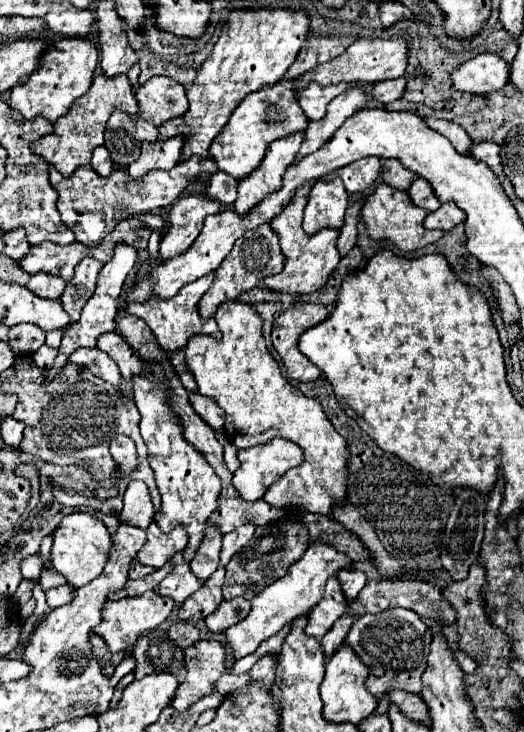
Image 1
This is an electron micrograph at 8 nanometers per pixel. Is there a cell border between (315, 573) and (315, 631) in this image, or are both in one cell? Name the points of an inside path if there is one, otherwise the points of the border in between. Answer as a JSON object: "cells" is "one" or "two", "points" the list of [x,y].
{"cells":"two","points":[[307,617],[310,610],[322,599],[326,582],[332,576],[335,576]]}

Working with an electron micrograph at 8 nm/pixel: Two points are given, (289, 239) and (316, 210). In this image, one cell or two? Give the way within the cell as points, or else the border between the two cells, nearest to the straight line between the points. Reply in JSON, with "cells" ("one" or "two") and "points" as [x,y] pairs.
{"cells":"two","points":[[314,182],[307,197],[307,206],[305,207],[303,217],[303,231],[308,236],[313,236],[317,233],[322,234],[326,230],[339,231]]}

